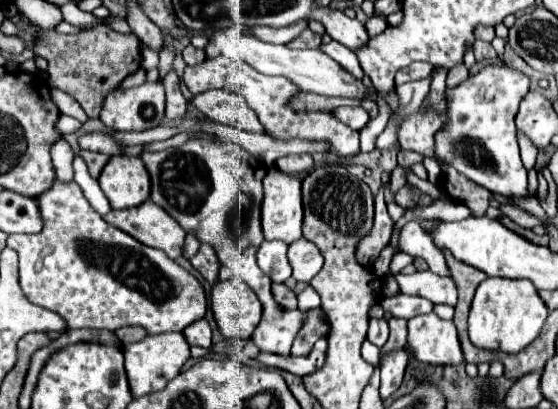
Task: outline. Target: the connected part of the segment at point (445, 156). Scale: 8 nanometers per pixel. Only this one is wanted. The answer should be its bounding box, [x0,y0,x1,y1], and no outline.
[435,51,531,197]

